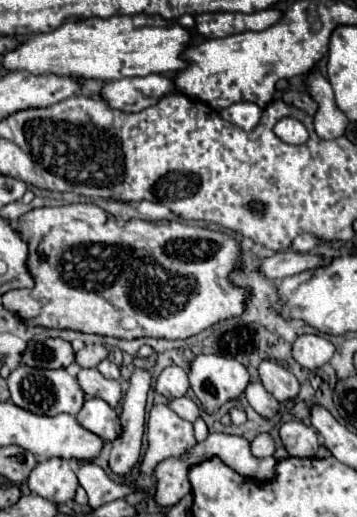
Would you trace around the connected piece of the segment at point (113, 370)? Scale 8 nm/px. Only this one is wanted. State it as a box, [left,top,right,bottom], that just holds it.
[97,360,119,380]

